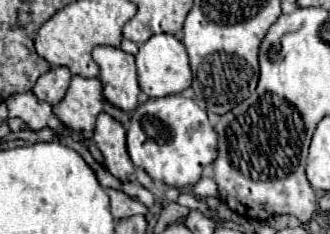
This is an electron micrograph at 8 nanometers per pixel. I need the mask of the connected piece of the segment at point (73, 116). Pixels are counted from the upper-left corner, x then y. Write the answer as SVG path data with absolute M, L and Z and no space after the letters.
M75 75L71 79L71 85L65 93L65 97L53 107L53 115L73 133L81 133L85 137L93 135L95 119L99 113L111 115L115 121L119 121L123 127L129 123L129 115L119 111L117 107L111 107L107 99L103 99L101 83L97 79L83 79Z

